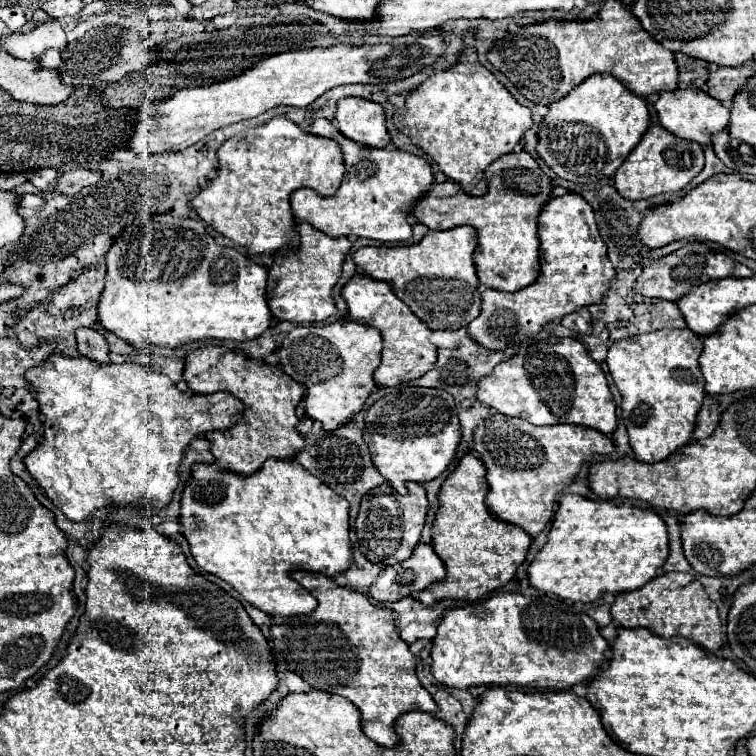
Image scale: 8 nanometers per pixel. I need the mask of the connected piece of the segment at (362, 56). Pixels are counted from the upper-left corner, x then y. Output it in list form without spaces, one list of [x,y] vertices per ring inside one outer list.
[[[428,33],[428,35],[404,35],[404,37],[390,39],[388,43],[380,43],[380,45],[362,45],[362,47],[330,45],[330,47],[304,47],[304,49],[288,49],[282,53],[274,53],[256,61],[244,73],[236,75],[236,79],[226,79],[220,83],[204,85],[204,87],[186,87],[182,91],[174,91],[172,95],[168,95],[168,103],[150,103],[146,99],[140,107],[134,107],[138,111],[138,117],[136,117],[136,125],[132,127],[132,135],[126,141],[126,151],[132,151],[140,157],[150,157],[154,153],[164,153],[164,151],[182,151],[220,127],[256,117],[276,105],[306,107],[314,99],[324,95],[328,89],[338,87],[338,85],[346,85],[346,83],[382,85],[382,83],[406,79],[422,71],[424,67],[430,67],[444,53],[444,49],[446,49],[444,39],[440,35]]]

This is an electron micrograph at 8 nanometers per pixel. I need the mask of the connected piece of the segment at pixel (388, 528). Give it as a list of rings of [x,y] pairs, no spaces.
[[[384,483],[368,491],[360,501],[360,509],[356,515],[358,549],[372,563],[394,565],[398,561],[404,561],[408,559],[408,555],[412,555],[414,547],[420,541],[420,533],[428,513],[426,491],[418,483],[408,483],[406,487],[408,495],[398,495],[396,491],[392,491],[392,487],[388,487],[388,483]]]

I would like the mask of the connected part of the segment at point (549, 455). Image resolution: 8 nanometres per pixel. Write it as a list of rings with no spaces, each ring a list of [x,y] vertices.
[[[490,415],[484,423],[474,429],[474,451],[480,455],[486,467],[486,481],[488,481],[488,495],[486,505],[488,509],[502,521],[522,527],[530,537],[536,537],[552,519],[556,497],[572,483],[576,473],[584,463],[590,463],[594,455],[610,455],[614,451],[614,443],[608,435],[588,429],[582,425],[546,425],[538,427],[518,417],[506,415]]]

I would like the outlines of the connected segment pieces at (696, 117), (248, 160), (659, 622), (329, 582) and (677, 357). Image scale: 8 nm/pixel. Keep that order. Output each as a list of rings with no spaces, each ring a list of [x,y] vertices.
[[[686,87],[686,89],[674,89],[674,91],[662,91],[658,95],[658,101],[654,103],[656,111],[658,111],[658,119],[660,125],[666,127],[668,131],[672,131],[674,135],[682,137],[682,139],[692,139],[696,143],[708,145],[712,141],[714,133],[720,133],[730,119],[730,109],[710,97],[708,93],[704,93],[702,89],[694,89],[694,87]]]
[[[272,117],[260,127],[254,127],[242,135],[234,135],[226,139],[218,149],[218,169],[216,177],[208,181],[208,185],[192,199],[192,207],[212,229],[232,239],[234,243],[254,253],[270,253],[274,255],[282,247],[296,245],[294,217],[290,211],[290,195],[300,187],[310,187],[322,195],[332,195],[338,191],[344,175],[344,161],[340,145],[332,139],[316,137],[286,117]]]
[[[670,571],[654,577],[640,589],[618,593],[612,605],[612,617],[626,629],[646,627],[660,637],[686,637],[710,653],[718,651],[722,645],[722,623],[718,617],[718,607],[710,601],[702,583],[690,573]]]
[[[296,569],[292,571],[292,579],[298,581],[302,587],[306,587],[318,601],[316,609],[310,615],[296,615],[296,617],[284,617],[278,623],[272,623],[272,643],[276,653],[284,657],[288,663],[290,671],[300,675],[310,687],[314,689],[326,689],[330,693],[342,695],[348,701],[352,701],[360,709],[360,719],[362,719],[362,731],[366,737],[376,741],[378,745],[396,745],[398,737],[394,733],[394,721],[398,715],[406,711],[426,711],[434,713],[436,705],[430,693],[420,685],[416,677],[416,659],[410,653],[408,645],[400,639],[396,625],[394,625],[394,615],[388,607],[378,607],[370,603],[370,599],[360,593],[352,591],[346,587],[340,587],[334,583],[334,579],[322,575],[322,573],[310,573]]]
[[[660,329],[654,333],[634,335],[616,341],[608,349],[606,365],[622,395],[622,419],[628,429],[630,447],[638,461],[642,463],[664,461],[692,439],[696,415],[704,399],[704,379],[698,367],[700,353],[702,353],[702,337],[692,333],[690,329]]]

